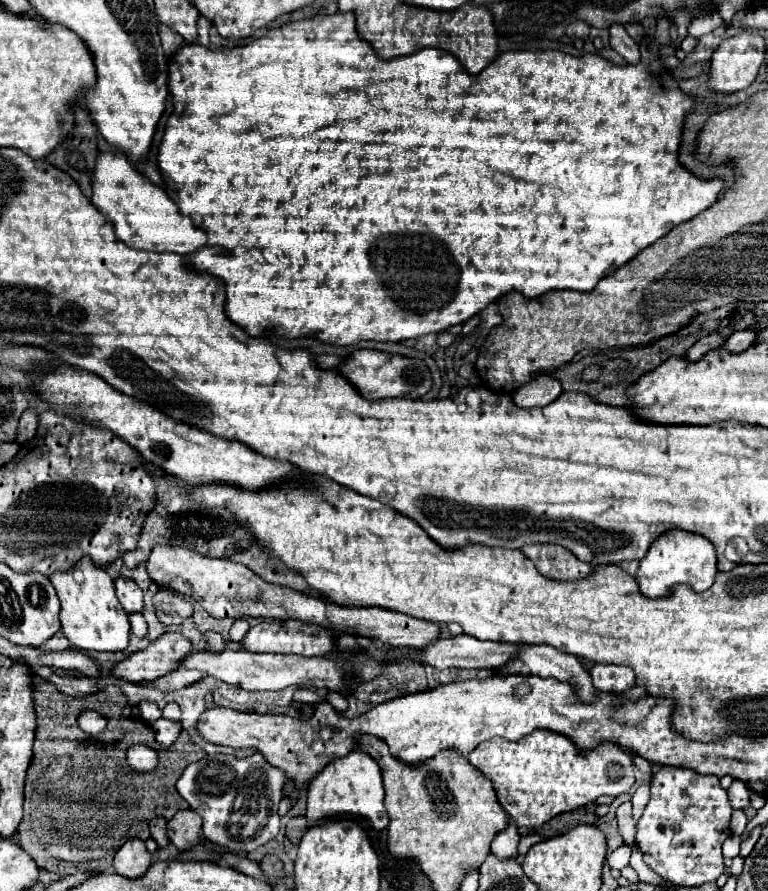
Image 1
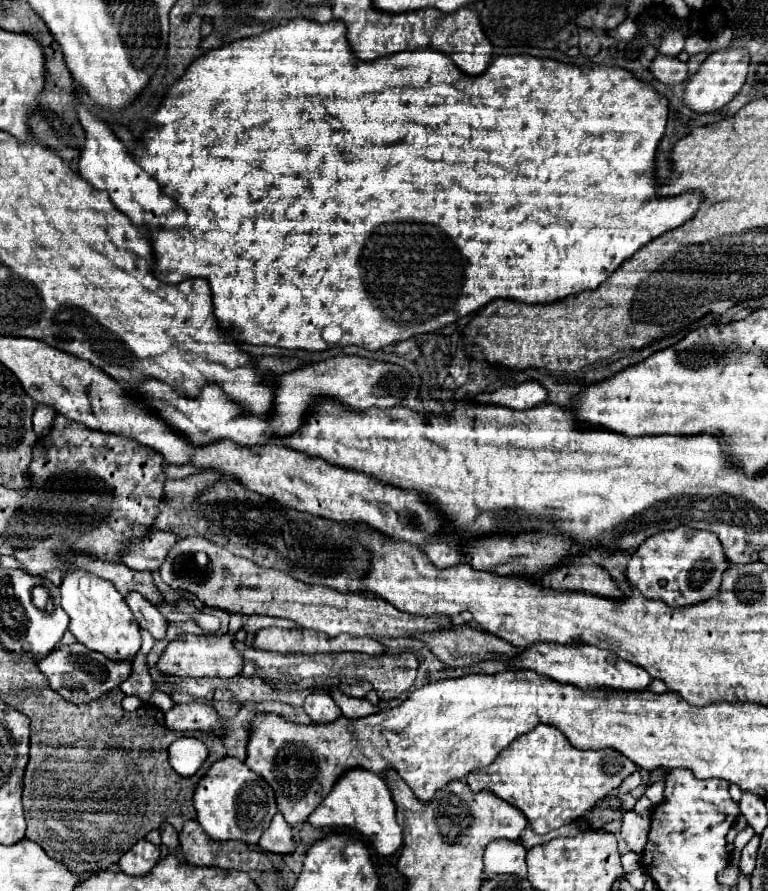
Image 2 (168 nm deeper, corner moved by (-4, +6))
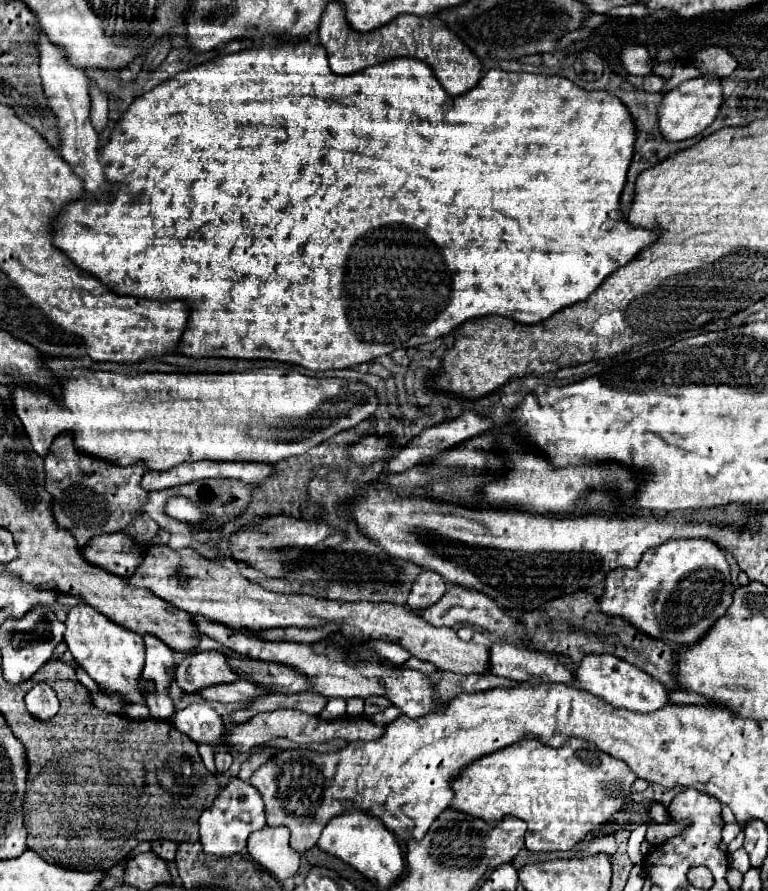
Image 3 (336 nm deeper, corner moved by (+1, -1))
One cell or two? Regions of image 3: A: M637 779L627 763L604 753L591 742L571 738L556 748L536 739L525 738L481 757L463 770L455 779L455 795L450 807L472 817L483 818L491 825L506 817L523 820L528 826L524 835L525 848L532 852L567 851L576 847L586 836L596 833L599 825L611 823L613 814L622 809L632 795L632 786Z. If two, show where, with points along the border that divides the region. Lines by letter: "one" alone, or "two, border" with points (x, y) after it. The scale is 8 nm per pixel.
A: one

